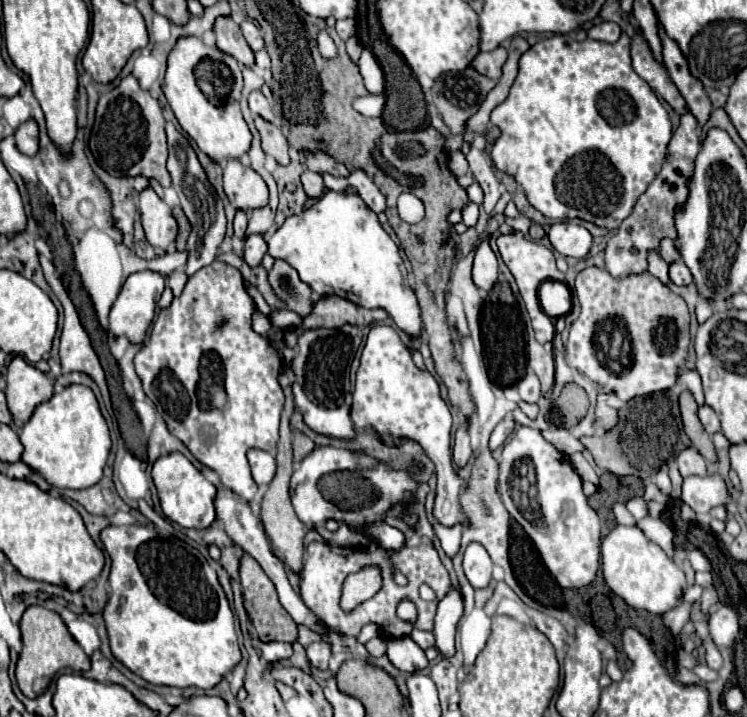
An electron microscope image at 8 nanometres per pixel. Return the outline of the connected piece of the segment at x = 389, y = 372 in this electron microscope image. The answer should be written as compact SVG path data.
M372 326L366 338L360 368L356 374L356 390L352 402L352 422L356 428L374 432L378 436L390 434L396 438L408 438L422 446L426 456L436 466L436 504L434 516L452 526L456 522L466 524L466 516L460 510L458 492L466 484L452 468L452 450L450 450L450 428L452 416L448 404L440 398L440 386L428 372L422 372L414 366L412 356L398 332L390 326Z

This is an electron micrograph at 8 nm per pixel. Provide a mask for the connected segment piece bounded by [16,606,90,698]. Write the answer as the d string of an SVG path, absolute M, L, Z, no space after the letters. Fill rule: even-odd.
M30 606L22 616L20 630L22 630L22 644L24 646L22 646L18 664L16 664L16 680L18 680L18 686L24 696L36 698L38 694L32 690L32 684L40 678L52 680L56 676L56 672L62 668L72 668L78 672L90 670L90 658L84 654L84 650L72 638L66 624L62 622L62 618L56 612L42 608L42 606Z

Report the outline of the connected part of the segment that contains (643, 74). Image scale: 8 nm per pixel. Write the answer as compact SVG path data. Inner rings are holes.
M636 32L634 40L632 40L632 64L634 64L636 74L640 78L644 78L650 84L650 88L662 100L666 100L672 106L672 110L676 114L682 116L682 110L688 108L686 100L680 96L678 88L670 80L670 76L664 70L664 66L652 58L652 54L650 54L650 50L648 50L648 46L646 46L646 42L644 42L644 38L642 38L640 32Z

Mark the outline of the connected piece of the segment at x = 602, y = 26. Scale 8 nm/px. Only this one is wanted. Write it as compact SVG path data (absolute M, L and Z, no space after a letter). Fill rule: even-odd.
M600 22L588 30L588 38L598 42L616 42L620 38L620 28L614 22Z

